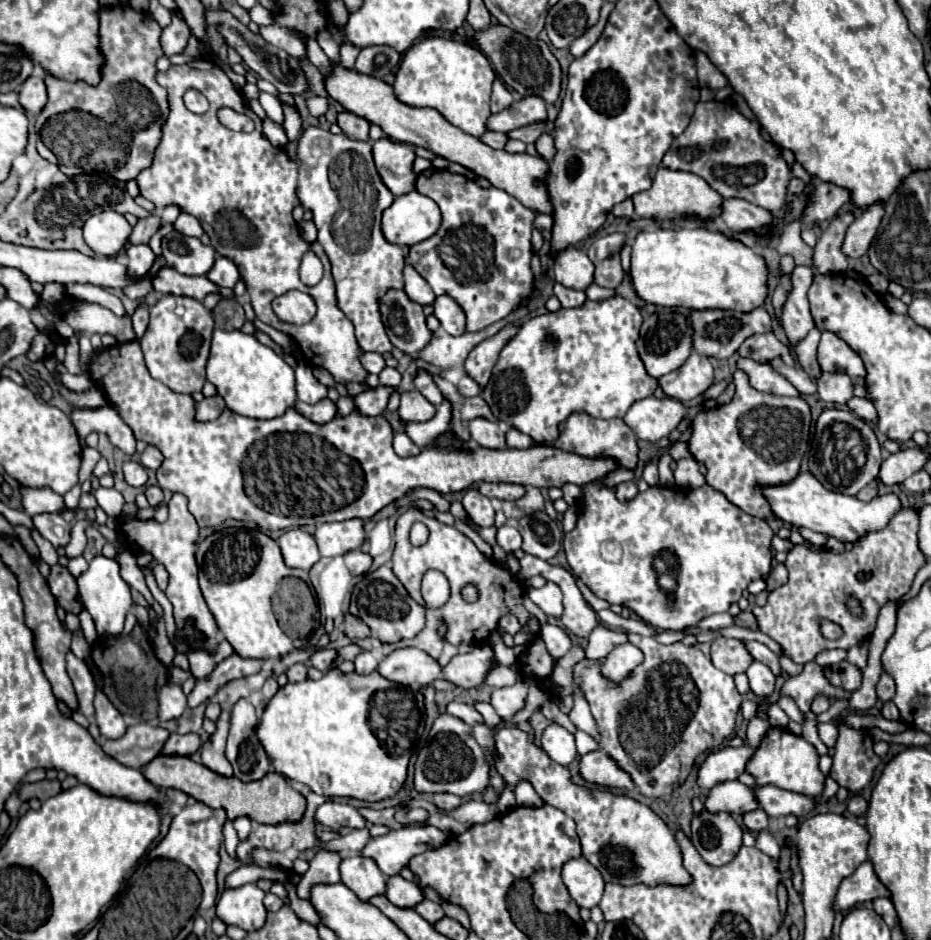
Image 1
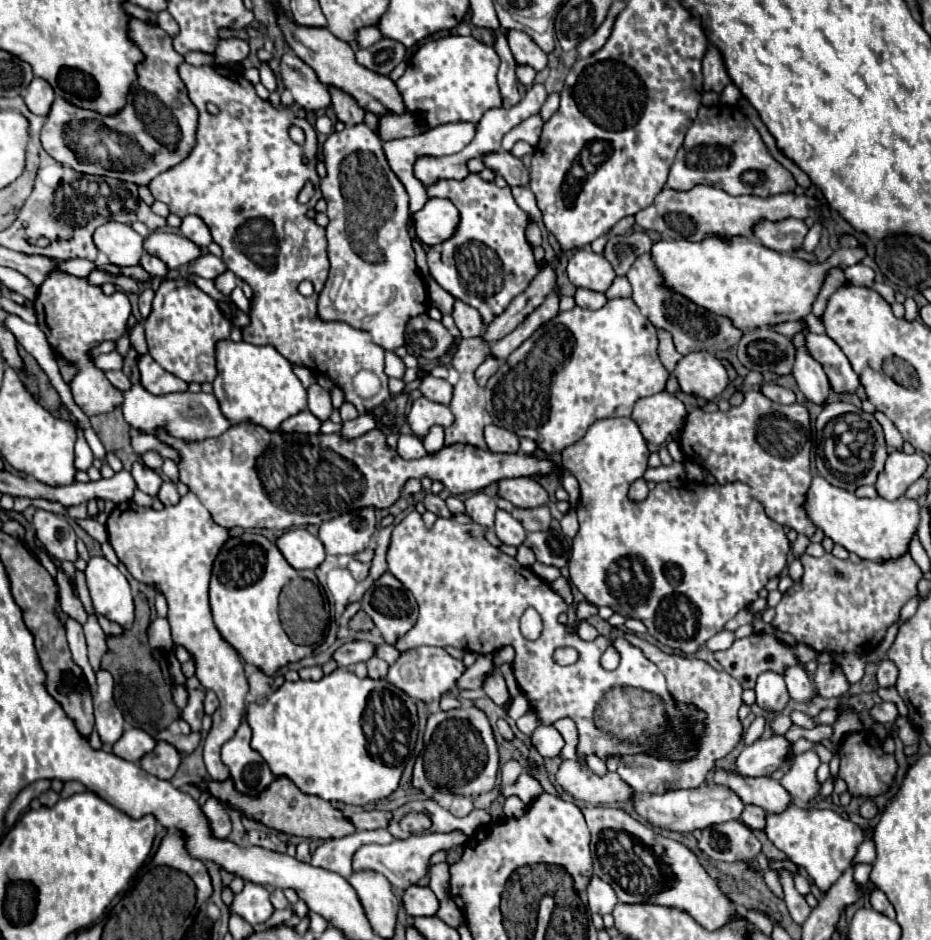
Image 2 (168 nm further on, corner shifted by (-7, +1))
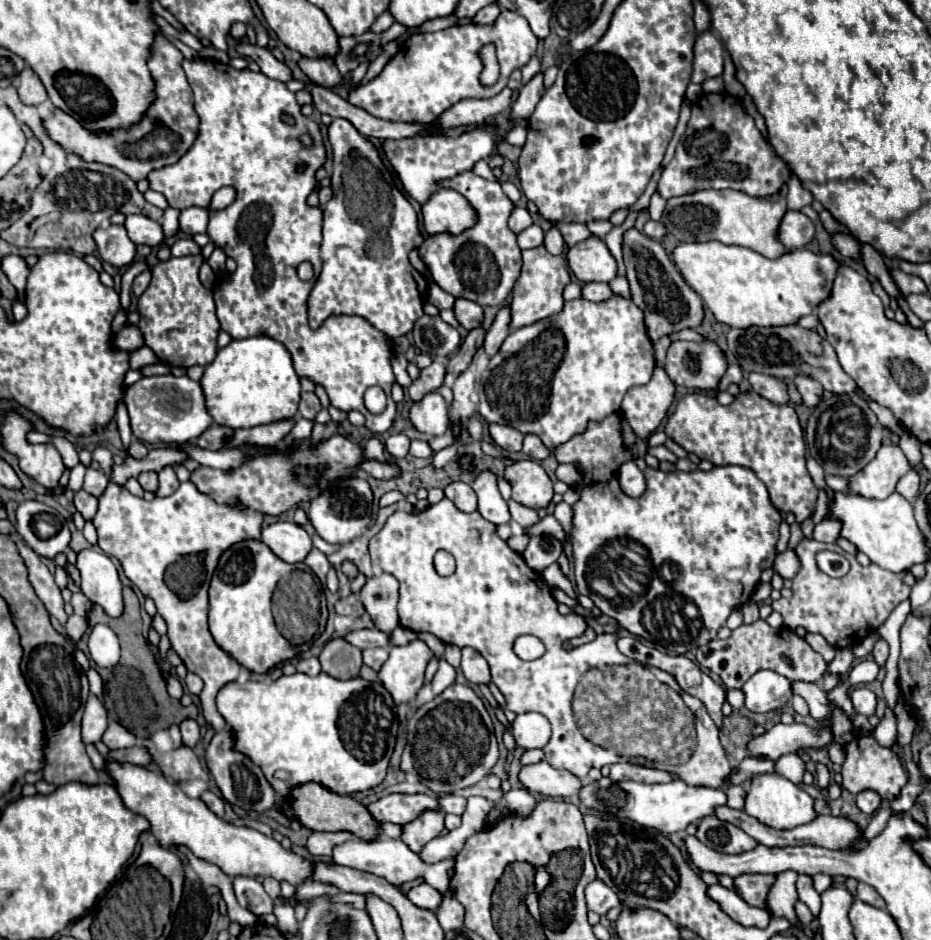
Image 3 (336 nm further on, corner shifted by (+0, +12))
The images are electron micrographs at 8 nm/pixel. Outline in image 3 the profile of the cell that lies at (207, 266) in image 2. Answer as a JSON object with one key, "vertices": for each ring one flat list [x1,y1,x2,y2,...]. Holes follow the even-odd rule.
{"vertices":[[184,238,184,240,176,240,170,248,172,256,188,256,188,254,198,254,200,246,192,240,192,238]]}

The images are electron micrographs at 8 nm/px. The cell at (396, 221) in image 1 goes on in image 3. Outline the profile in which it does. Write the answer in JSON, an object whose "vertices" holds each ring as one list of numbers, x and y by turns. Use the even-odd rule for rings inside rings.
{"vertices":[[440,188,422,206,424,230,428,234,460,234,472,228,478,220,470,202,452,188]]}

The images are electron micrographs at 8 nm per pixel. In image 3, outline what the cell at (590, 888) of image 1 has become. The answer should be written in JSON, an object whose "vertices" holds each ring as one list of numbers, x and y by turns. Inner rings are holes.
{"vertices":[[594,880,592,884,588,884,588,888,585,889,585,899,588,910,594,910,600,916,604,916,610,908,620,906,618,896,602,880]]}

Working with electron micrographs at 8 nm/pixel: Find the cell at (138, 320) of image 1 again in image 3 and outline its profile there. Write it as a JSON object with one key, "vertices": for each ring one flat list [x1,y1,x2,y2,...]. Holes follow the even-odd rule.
{"vertices":[[144,270,142,274,138,274,136,278,134,278,134,284,132,284,132,292,134,292,134,296,142,296,142,292,148,288,148,284,150,284,150,270]]}

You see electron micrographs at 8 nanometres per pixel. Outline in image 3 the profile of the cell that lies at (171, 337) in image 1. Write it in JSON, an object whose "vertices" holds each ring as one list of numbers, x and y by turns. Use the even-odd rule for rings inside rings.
{"vertices":[[202,254,170,258,168,262,158,262,152,268,152,282,138,300,140,330,144,334,146,346,158,356,160,362,168,366,208,366,216,356,216,336,220,332,220,322,216,318,216,306,212,290,204,288,198,280,198,270,204,262]]}

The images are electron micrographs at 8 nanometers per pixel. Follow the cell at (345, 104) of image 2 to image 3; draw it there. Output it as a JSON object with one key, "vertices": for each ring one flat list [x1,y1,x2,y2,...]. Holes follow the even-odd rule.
{"vertices":[[302,56,298,66,312,82,316,82,320,86,336,86,342,82,342,76,340,76,340,72,334,66,334,60,330,56,322,56,322,58]]}

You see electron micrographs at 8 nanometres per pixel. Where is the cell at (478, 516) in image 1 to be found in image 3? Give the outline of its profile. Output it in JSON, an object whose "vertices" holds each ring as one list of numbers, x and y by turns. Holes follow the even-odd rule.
{"vertices":[[452,482,444,488,444,494,448,500,452,500,456,504,458,510,462,512,474,512,476,510,476,494,472,492,472,488,464,482]]}

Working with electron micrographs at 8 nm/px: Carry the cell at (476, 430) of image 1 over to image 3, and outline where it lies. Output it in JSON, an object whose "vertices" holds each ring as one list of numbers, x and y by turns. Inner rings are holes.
{"vertices":[[490,424,490,436,494,438,494,442,508,450,508,452,520,452,522,450,522,442,524,442,524,434,516,432,516,428,510,426,500,426,500,424]]}

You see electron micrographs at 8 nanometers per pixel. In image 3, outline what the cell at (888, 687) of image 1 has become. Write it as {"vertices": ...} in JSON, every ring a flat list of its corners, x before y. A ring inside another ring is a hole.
{"vertices":[[880,638,880,640,874,644,872,656,874,656,874,660,876,660,880,666,884,666,884,664,886,664,886,658,888,658,888,642]]}

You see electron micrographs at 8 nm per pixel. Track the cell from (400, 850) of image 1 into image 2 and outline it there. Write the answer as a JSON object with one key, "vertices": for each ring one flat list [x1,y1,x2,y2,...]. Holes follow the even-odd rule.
{"vertices":[[459,831,453,833,423,833,423,835,411,835,407,839,393,839,389,845,363,845,353,859,353,869,373,869,383,873,391,885,405,889,413,883,417,883,421,877,427,875,427,863,429,857,437,851,449,851,455,845,465,843,465,835]]}

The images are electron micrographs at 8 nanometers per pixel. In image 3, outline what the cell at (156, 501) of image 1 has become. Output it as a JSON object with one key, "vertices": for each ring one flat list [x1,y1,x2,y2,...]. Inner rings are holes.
{"vertices":[[172,466,162,468,162,470,158,472,158,476,160,476,160,488,158,488,156,496,170,496,170,494,180,486,180,482,178,482,176,472,174,472]]}

